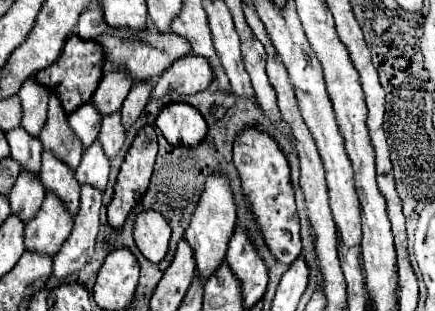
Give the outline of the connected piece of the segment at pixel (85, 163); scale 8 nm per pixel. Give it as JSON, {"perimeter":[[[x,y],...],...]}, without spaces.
{"perimeter":[[[95,141],[81,159],[81,165],[75,171],[75,177],[81,185],[95,185],[95,189],[105,191],[109,179],[109,159],[103,155],[99,141]]]}

